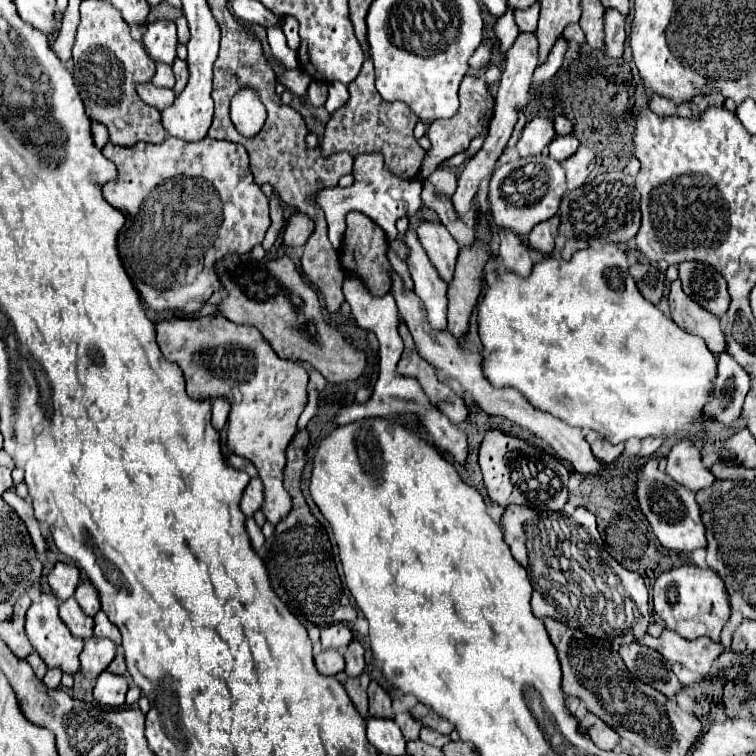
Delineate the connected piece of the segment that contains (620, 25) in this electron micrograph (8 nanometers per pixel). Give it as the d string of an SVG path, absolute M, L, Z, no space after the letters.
M617 10L605 14L605 56L621 58L625 52L625 18Z

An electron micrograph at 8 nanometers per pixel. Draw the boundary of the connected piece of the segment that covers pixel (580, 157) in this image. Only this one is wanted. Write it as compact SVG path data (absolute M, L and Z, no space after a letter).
M579 146L579 150L571 158L561 162L561 166L567 172L569 190L579 188L587 180L589 172L593 170L593 164L595 164L595 154L593 154L593 150L585 148L585 146Z

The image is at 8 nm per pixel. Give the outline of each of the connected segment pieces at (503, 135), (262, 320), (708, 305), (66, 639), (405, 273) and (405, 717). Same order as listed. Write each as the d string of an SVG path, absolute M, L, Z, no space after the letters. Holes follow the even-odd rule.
M519 34L519 38L515 40L513 48L507 52L507 62L505 62L505 70L503 70L503 76L501 76L501 82L499 82L499 90L495 94L495 118L491 120L489 124L489 134L483 142L483 148L467 162L465 170L461 172L459 180L457 180L457 190L453 194L453 210L457 214L457 218L463 218L471 206L473 206L473 198L479 190L479 182L487 176L491 176L491 172L495 170L495 164L503 152L503 148L507 146L507 140L515 128L515 122L517 122L517 114L521 110L525 110L531 102L531 78L533 78L533 72L537 68L537 36L535 34Z
M227 254L225 258L221 258L215 264L215 272L223 284L223 290L227 292L227 296L221 300L221 304L217 306L217 312L221 316L225 316L227 320L235 322L235 324L245 324L245 326L253 326L261 332L261 336L271 344L271 348L275 350L275 354L279 358L291 360L291 362L309 362L317 372L321 372L325 376L327 382L331 384L341 384L341 382L349 382L349 380L357 380L361 376L365 376L365 366L367 366L367 354L355 346L351 346L343 334L337 330L335 324L325 322L323 316L323 306L319 302L319 296L315 290L311 290L311 286L301 278L295 262L289 256L283 258L263 258L263 260L253 260L251 254ZM313 320L315 328L317 328L317 336L319 340L313 342L311 338L305 338L305 322Z
M681 262L679 264L679 280L683 284L683 292L691 296L697 304L705 306L705 310L723 316L731 304L731 296L727 292L725 278L705 262Z
M41 594L41 598L37 602L33 602L27 610L27 638L31 642L31 646L39 652L39 656L43 658L43 662L47 664L47 668L59 668L61 672L69 672L71 676L75 676L79 672L79 654L83 650L83 640L71 636L69 628L63 624L63 620L57 614L57 598L53 594Z
M387 244L387 252L389 252L387 256L389 256L391 268L393 268L393 270L395 270L395 272L397 272L401 278L403 278L403 282L405 282L405 286L407 286L407 288L413 288L413 280L409 278L409 270L407 270L407 264L405 264L405 262L403 262L403 260L401 260L397 254L395 254L395 250L391 248L391 244Z
M397 714L395 716L395 722L397 726L401 728L403 732L403 738L405 740L413 740L413 738L419 738L419 730L421 730L421 724L411 716L411 714Z

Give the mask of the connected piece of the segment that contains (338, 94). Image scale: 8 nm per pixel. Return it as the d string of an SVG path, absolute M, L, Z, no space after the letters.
M332 82L328 84L328 98L325 102L325 108L329 114L333 114L335 110L339 110L341 106L345 106L349 99L347 86L340 82Z

